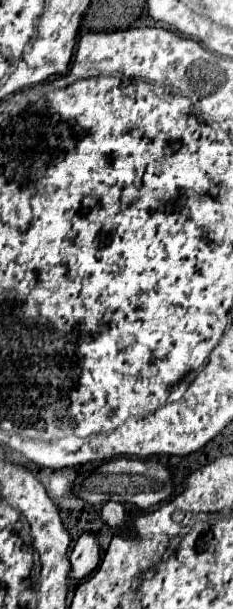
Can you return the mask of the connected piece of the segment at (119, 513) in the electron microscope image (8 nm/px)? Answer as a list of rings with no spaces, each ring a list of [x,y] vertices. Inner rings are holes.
[[[107,501],[101,509],[101,519],[111,527],[123,527],[125,525],[125,507],[117,501]]]

